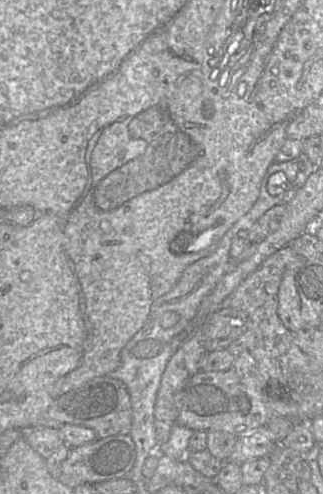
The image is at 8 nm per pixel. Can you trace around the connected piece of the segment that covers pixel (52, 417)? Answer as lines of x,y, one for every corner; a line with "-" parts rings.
108,376
92,379
84,386
58,398
33,424
31,429
57,428
74,424
93,429
98,438
130,434
132,426
131,397
127,386

